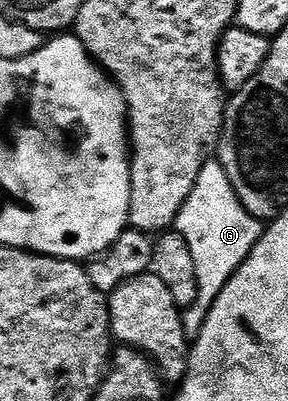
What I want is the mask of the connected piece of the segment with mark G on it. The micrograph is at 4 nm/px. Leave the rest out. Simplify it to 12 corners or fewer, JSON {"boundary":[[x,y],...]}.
{"boundary":[[218,159],[173,226],[193,255],[198,337],[217,295],[261,239]]}

